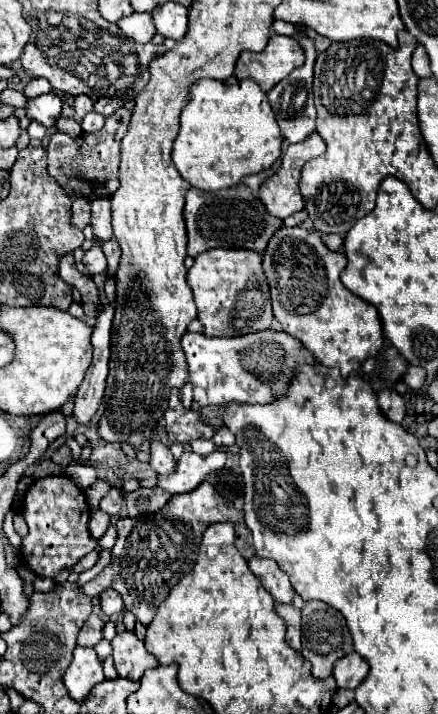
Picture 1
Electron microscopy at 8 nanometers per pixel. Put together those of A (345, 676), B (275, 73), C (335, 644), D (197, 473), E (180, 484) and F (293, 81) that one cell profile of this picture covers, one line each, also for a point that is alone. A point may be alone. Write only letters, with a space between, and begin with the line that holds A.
A
B
C
D E
F

